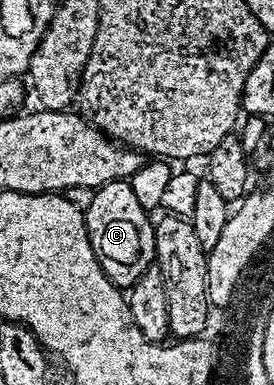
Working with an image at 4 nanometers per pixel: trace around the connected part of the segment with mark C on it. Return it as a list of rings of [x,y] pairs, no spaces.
[[[127,180],[110,181],[101,188],[95,190],[94,199],[90,207],[83,214],[86,223],[86,230],[89,235],[89,243],[93,253],[97,255],[105,275],[115,286],[121,289],[133,288],[135,282],[139,280],[149,270],[155,262],[155,235],[154,225],[149,221],[149,212],[140,206],[140,201],[136,193]]]

